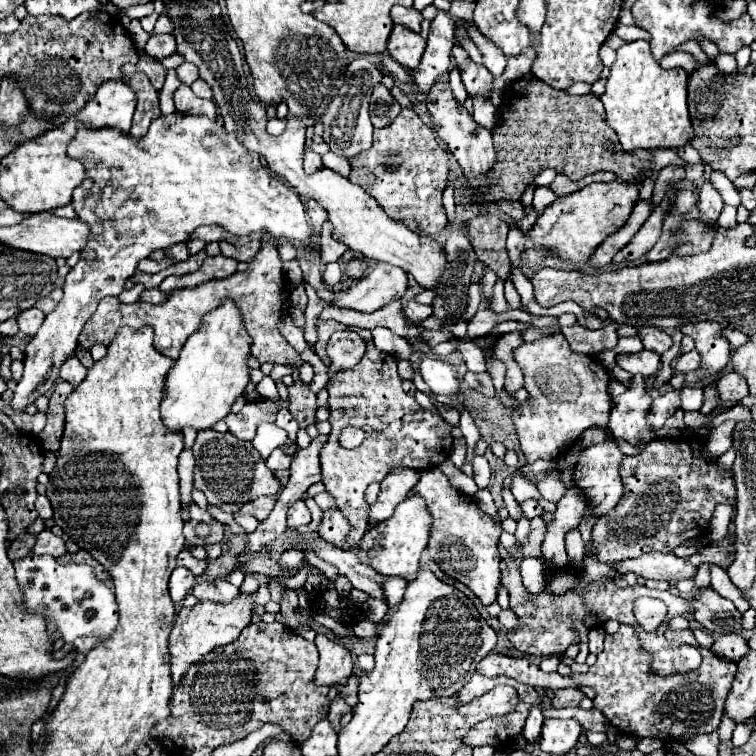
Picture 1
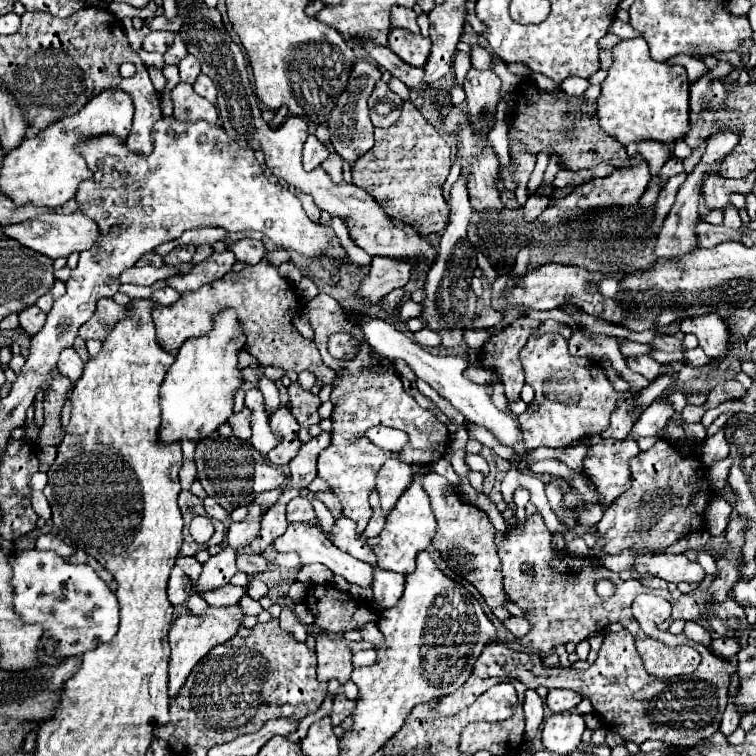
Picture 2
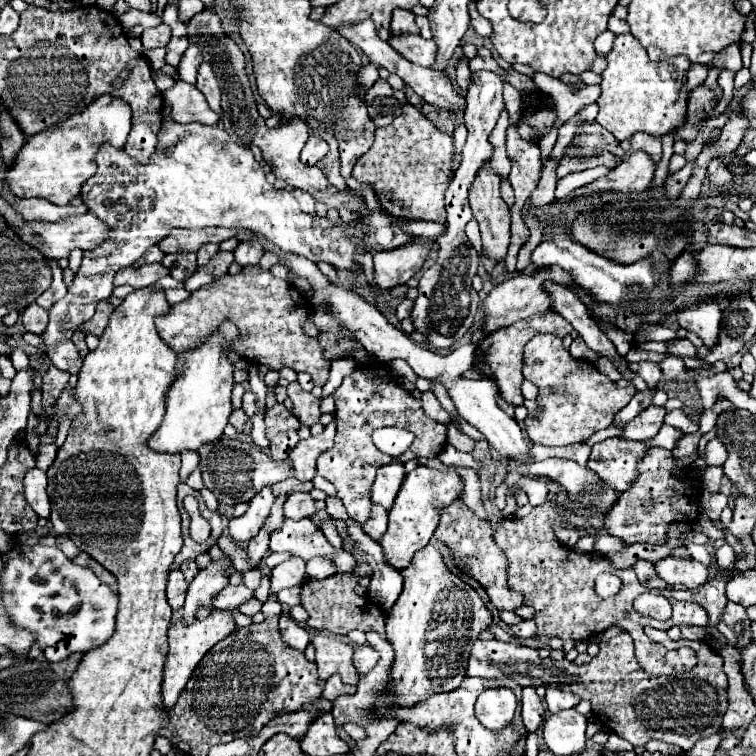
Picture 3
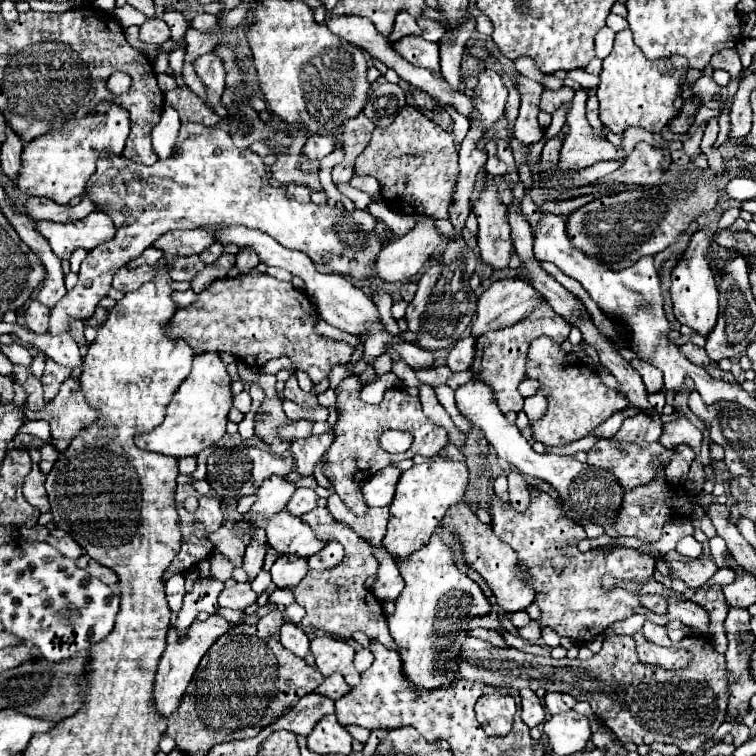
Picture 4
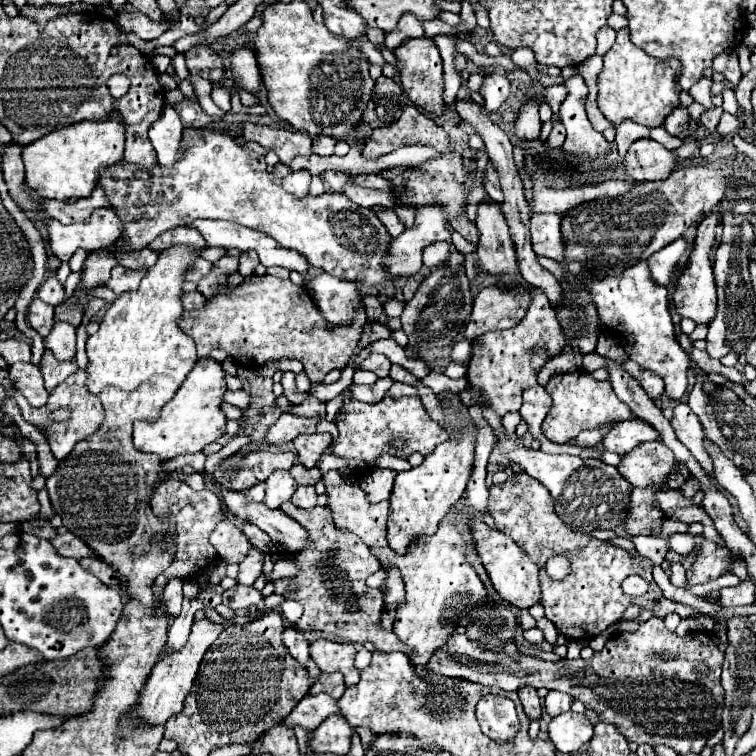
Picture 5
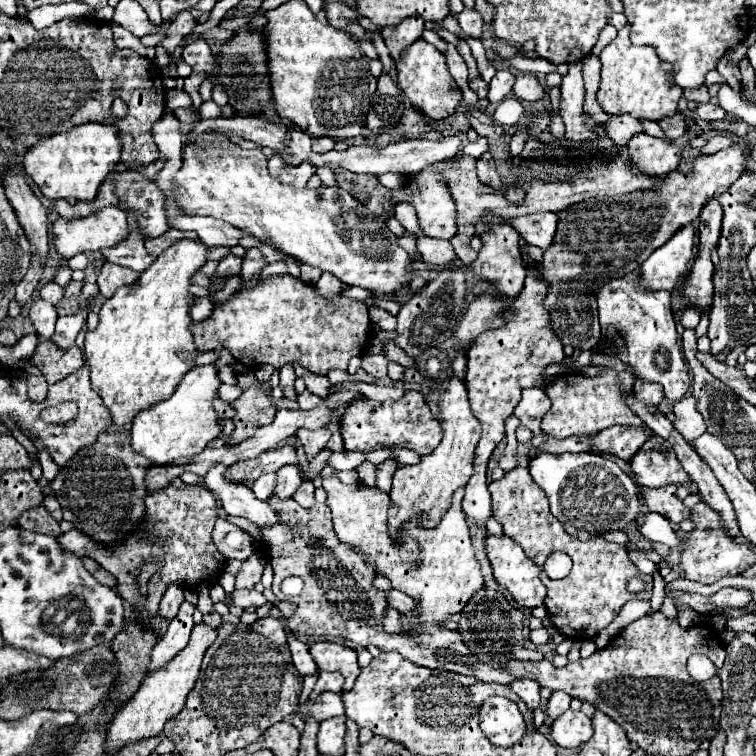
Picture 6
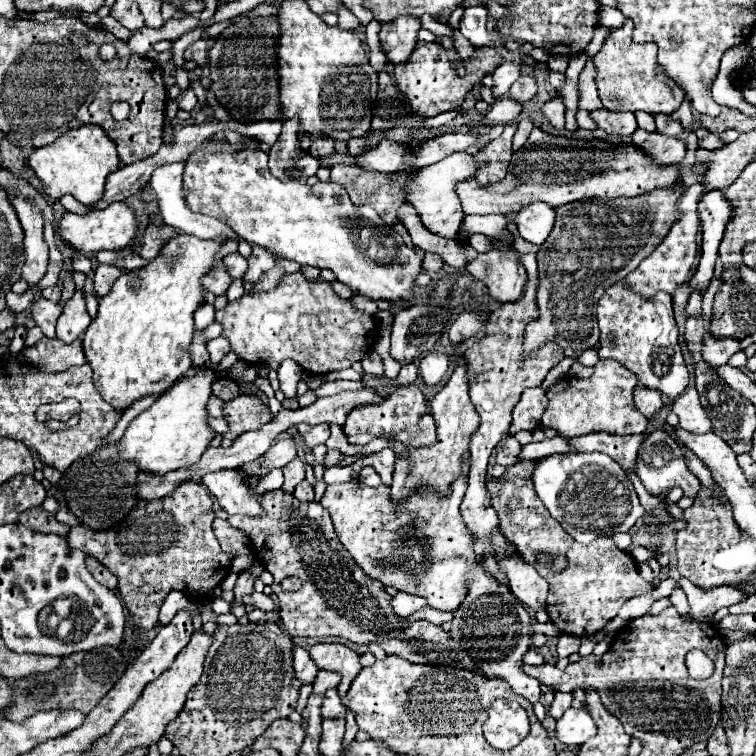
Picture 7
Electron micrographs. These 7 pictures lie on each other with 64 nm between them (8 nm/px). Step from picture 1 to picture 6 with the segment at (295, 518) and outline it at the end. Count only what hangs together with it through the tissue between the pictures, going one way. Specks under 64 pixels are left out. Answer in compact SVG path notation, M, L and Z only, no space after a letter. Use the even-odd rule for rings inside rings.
M302 482L300 488L296 490L296 494L294 494L292 498L294 498L302 508L314 506L314 504L316 504L316 500L314 500L314 484L312 484L312 482Z

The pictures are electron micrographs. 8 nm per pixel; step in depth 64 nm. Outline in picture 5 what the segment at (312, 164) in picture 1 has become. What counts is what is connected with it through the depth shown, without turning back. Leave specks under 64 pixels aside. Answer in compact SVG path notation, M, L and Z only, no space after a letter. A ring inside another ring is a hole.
M314 136L312 138L312 154L318 156L330 156L334 152L336 140L332 136Z

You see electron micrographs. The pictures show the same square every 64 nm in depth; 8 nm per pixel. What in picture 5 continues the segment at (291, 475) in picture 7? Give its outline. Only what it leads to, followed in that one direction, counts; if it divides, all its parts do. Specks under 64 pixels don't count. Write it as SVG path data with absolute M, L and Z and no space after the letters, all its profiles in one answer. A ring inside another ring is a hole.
M278 470L266 480L266 496L264 496L262 502L266 502L266 506L270 510L278 510L284 502L288 502L292 498L296 488L298 488L298 484L290 476L290 472Z

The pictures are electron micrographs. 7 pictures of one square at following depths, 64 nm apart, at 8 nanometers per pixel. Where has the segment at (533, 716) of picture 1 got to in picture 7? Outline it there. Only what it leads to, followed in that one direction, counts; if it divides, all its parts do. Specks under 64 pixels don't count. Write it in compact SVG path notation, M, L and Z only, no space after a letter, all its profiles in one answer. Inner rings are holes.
M480 562L472 570L468 596L454 612L450 634L454 642L470 652L470 658L478 664L486 678L502 678L512 686L516 694L524 696L530 704L538 702L540 682L522 672L522 656L526 654L530 644L530 614L506 586L498 586L484 574Z

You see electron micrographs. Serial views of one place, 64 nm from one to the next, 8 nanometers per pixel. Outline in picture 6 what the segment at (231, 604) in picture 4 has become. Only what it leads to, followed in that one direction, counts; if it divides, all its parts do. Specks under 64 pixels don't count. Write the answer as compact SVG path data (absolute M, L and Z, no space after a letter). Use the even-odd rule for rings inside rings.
M234 590L230 594L230 604L234 606L240 606L242 610L246 608L258 608L258 606L264 606L266 604L266 598L264 594L260 594L258 590Z

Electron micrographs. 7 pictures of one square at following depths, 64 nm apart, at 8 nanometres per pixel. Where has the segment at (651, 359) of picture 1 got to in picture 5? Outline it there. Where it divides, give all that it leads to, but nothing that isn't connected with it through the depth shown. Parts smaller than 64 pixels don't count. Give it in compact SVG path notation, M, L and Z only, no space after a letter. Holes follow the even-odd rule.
M628 360L624 364L626 364L624 368L642 384L642 388L646 390L646 394L650 398L658 398L664 394L664 384L662 384L660 376L654 376L654 372L646 372L644 368L638 368L638 364L634 364L634 360Z

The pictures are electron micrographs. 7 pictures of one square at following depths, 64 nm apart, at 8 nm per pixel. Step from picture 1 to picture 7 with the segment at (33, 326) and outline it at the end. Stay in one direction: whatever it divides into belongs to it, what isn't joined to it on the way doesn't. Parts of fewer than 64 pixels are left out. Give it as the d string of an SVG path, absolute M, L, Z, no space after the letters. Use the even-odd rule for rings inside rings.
M38 298L32 304L32 318L46 338L56 338L56 320L60 314L62 314L62 306L48 302L44 298Z

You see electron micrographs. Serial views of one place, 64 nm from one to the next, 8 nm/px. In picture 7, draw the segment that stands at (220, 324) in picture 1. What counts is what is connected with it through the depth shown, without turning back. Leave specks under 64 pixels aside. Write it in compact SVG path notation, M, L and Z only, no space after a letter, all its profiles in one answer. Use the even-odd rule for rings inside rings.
M200 368L198 374L180 378L148 410L130 422L124 438L118 442L120 458L136 462L142 472L150 474L166 474L170 470L196 464L210 440L216 436L216 432L208 426L206 412L214 380L216 372L212 368Z

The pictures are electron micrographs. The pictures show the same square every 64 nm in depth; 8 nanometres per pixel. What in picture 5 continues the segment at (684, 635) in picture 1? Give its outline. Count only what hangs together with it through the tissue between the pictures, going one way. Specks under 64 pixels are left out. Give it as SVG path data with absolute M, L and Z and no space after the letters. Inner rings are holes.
M650 618L636 632L616 632L608 638L602 652L590 660L558 660L548 662L526 654L508 656L504 652L490 652L478 648L466 634L456 634L448 640L442 652L436 652L430 670L464 678L484 686L498 686L502 690L516 690L522 686L560 690L574 700L582 700L590 710L596 710L602 722L614 724L628 742L670 746L678 754L702 752L706 740L720 728L724 688L720 684L724 652L720 652L706 632L690 632L678 638L664 626L661 618ZM652 652L672 652L674 660L658 660ZM704 662L708 674L696 674L696 664Z

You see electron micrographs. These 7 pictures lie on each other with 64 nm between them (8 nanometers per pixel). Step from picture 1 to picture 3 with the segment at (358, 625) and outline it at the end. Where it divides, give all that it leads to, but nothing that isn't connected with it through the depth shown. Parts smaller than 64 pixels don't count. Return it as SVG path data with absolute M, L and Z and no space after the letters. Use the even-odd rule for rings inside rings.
M368 632L366 642L380 652L380 660L374 666L372 672L368 672L358 686L358 692L354 696L340 696L334 700L332 716L336 726L342 726L346 722L354 722L364 726L366 724L366 712L372 706L372 702L380 696L378 688L384 688L388 684L388 674L394 658L394 650L390 648L390 642L378 636L378 632Z

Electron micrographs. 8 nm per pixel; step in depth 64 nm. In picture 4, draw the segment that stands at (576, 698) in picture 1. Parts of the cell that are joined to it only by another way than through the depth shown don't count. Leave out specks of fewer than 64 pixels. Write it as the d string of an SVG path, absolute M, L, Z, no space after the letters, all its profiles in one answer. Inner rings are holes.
M546 692L544 702L546 702L546 708L550 714L560 714L564 710L570 710L576 704L574 696L564 694L564 692Z

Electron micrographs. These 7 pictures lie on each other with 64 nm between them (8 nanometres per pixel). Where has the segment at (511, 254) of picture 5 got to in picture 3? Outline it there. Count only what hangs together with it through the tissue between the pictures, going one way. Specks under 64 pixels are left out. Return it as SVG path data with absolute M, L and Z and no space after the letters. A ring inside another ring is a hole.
M484 164L470 186L470 208L480 222L484 254L492 260L504 260L510 244L510 208L500 198L500 176L490 164Z

